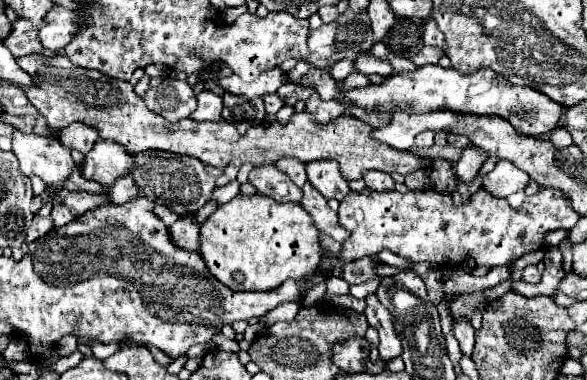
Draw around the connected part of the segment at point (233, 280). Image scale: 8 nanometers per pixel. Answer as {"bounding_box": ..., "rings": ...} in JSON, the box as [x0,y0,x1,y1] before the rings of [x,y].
{"bounding_box":[199,194,319,292],"rings":[[[261,194],[235,196],[201,224],[199,256],[227,288],[265,292],[281,286],[287,278],[301,280],[319,266],[319,230],[301,204],[279,204]]]}

